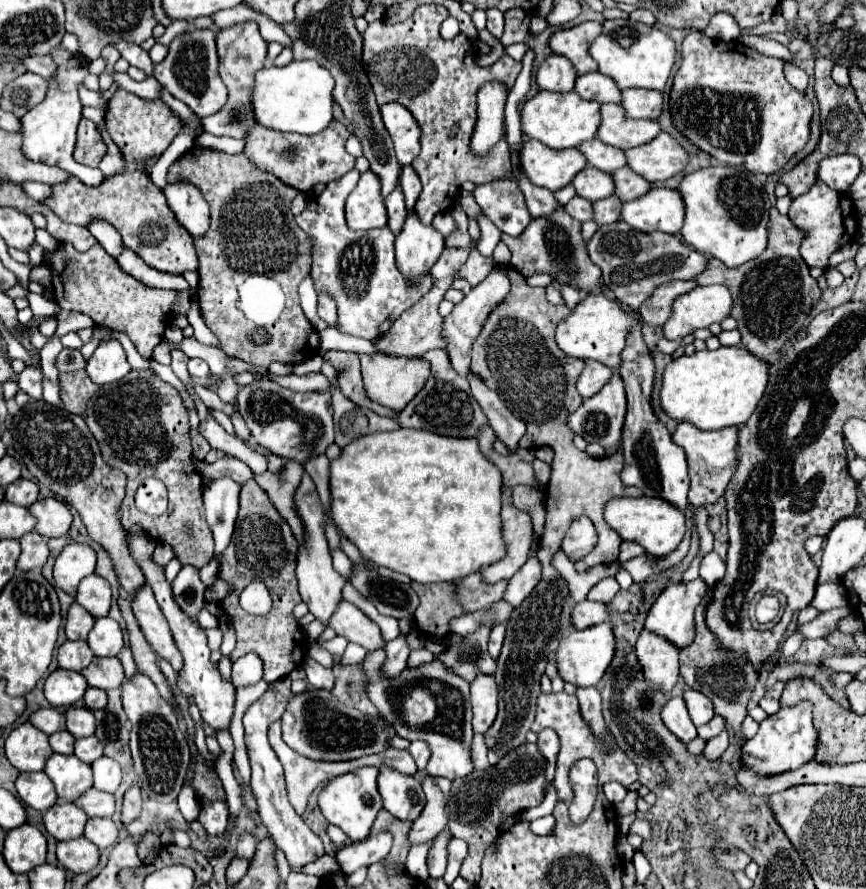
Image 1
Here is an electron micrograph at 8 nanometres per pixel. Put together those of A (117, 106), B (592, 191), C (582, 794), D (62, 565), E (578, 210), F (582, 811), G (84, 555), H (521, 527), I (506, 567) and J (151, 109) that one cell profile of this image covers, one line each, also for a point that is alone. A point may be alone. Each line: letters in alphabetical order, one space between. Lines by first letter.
A J
B
C F
D G
E
H I

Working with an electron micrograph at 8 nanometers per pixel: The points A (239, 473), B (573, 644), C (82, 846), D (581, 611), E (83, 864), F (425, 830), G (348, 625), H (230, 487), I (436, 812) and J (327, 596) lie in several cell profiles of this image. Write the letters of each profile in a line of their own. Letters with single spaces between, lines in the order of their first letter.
A
B
C E
D
F I
G
H
J

